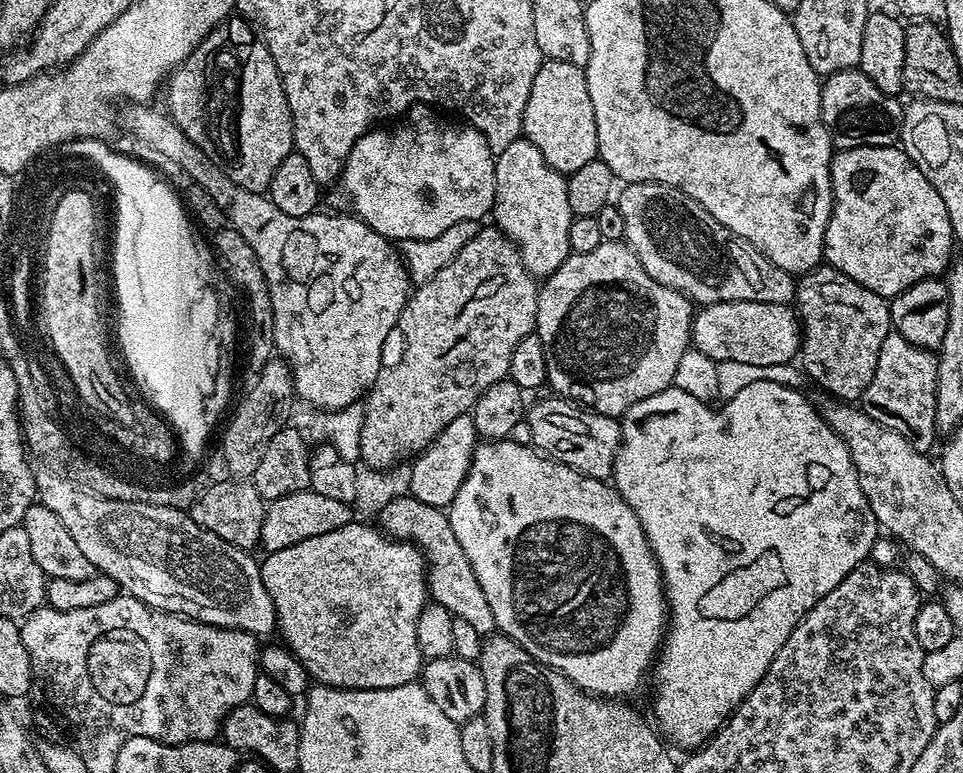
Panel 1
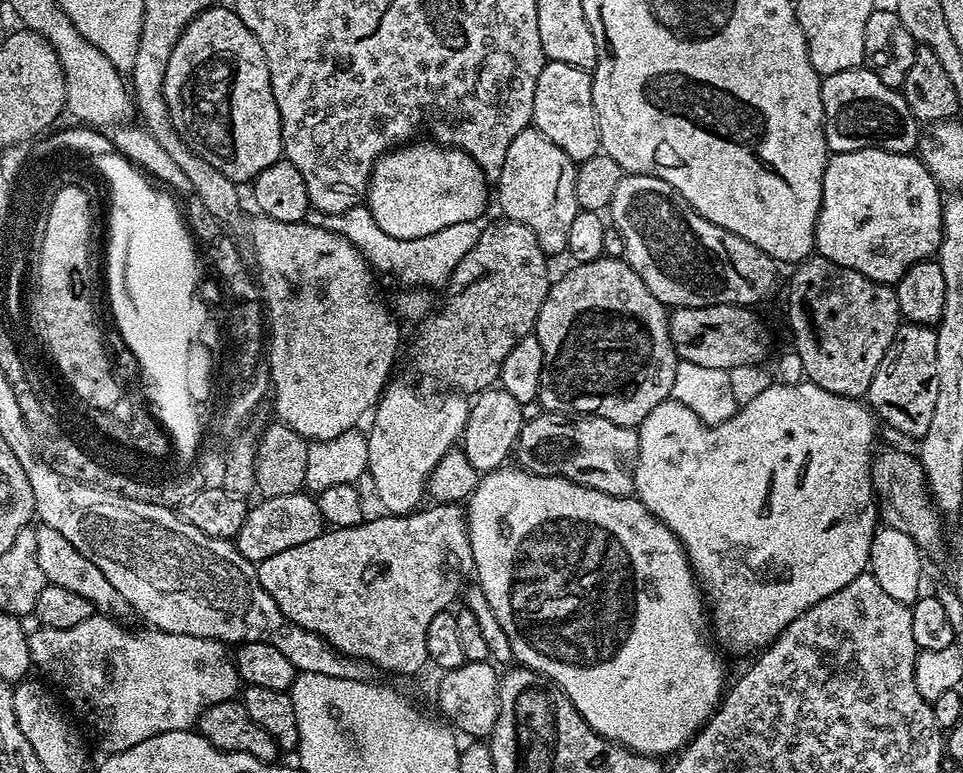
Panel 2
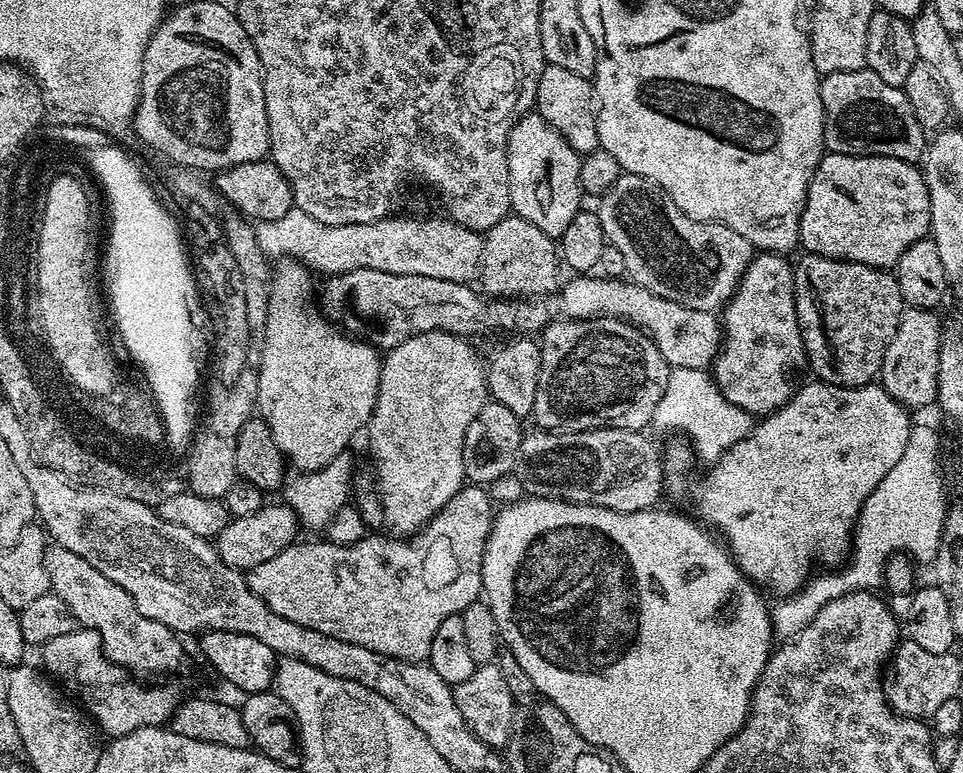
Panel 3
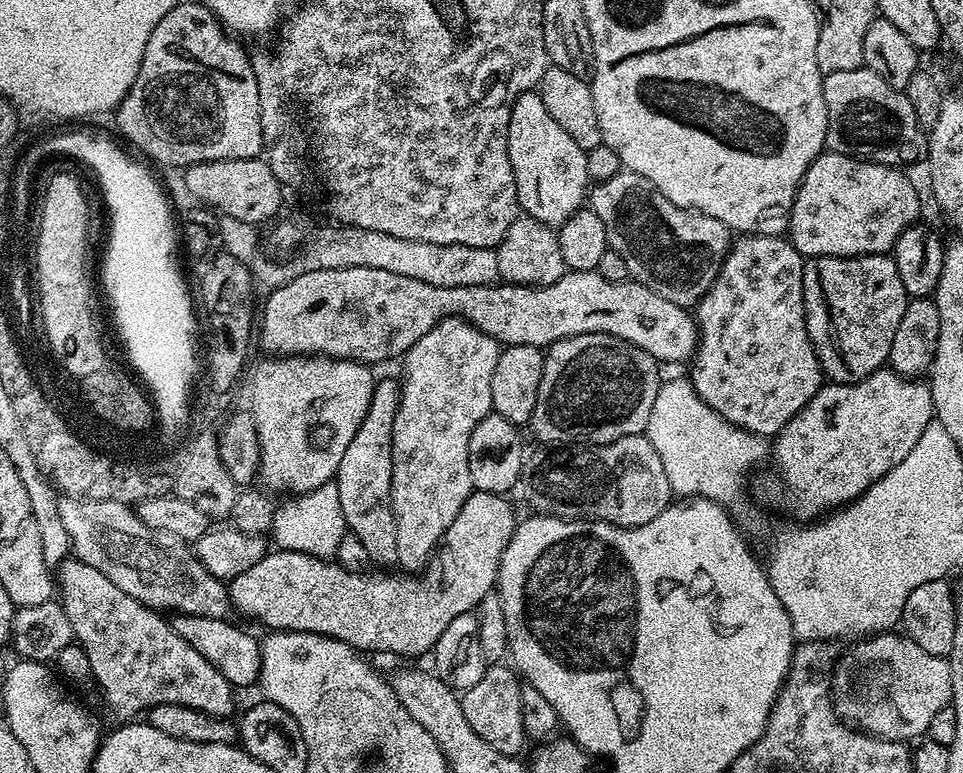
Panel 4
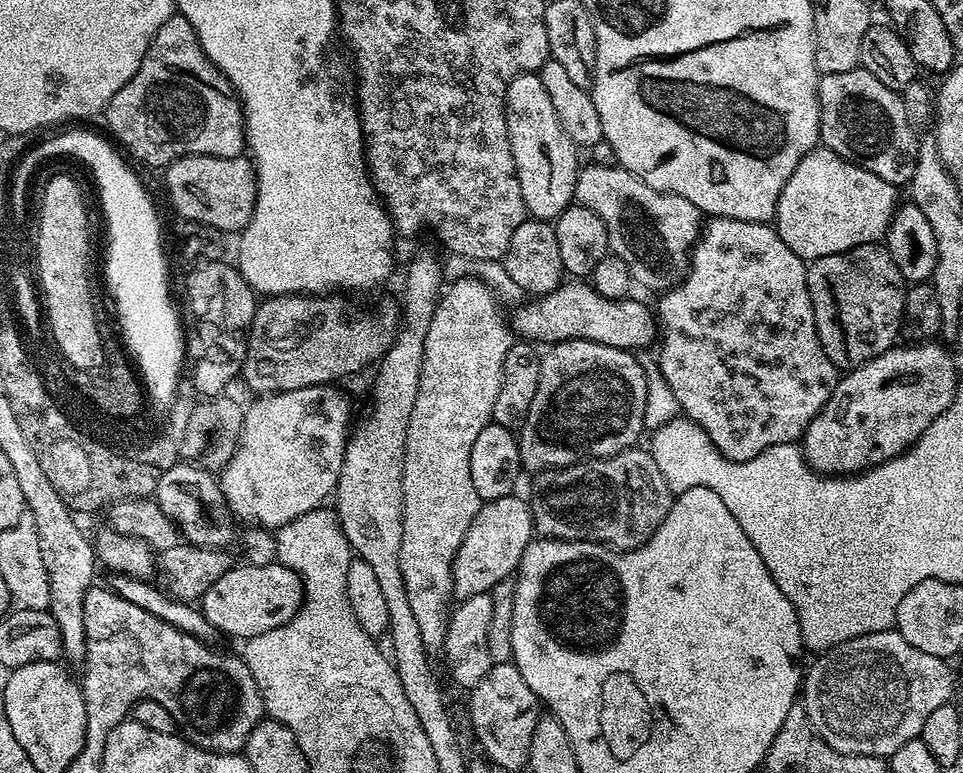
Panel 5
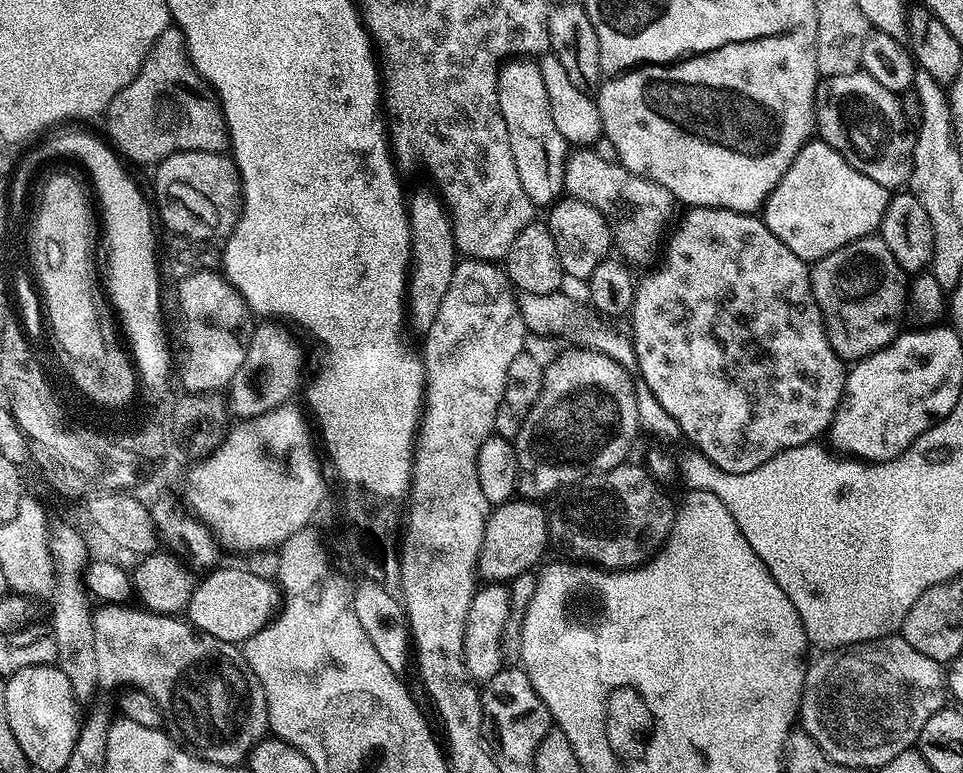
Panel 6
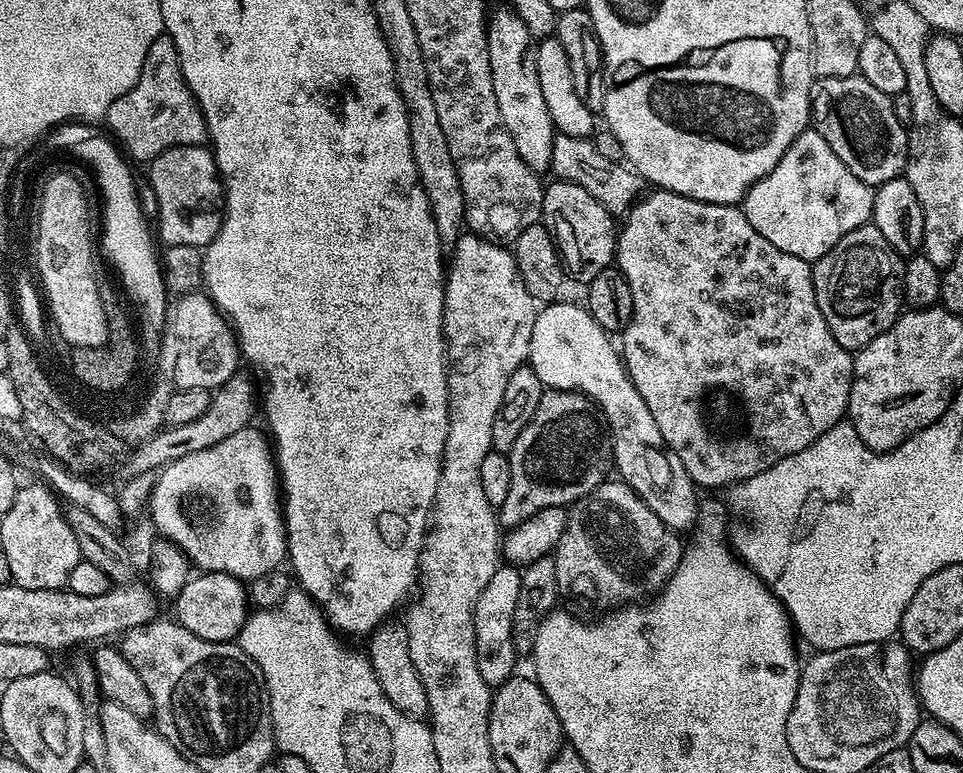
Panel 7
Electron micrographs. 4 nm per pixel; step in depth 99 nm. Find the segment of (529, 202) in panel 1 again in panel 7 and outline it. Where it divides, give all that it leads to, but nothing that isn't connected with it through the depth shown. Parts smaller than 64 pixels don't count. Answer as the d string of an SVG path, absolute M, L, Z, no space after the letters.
M508 6L498 9L493 16L491 13L486 23L490 74L494 82L498 114L502 114L506 130L510 130L510 138L514 138L514 150L518 150L522 162L526 162L526 166L530 166L530 170L537 174L547 173L552 167L552 146L558 133L552 127L550 110L546 110L542 86L538 86L533 34L526 22Z

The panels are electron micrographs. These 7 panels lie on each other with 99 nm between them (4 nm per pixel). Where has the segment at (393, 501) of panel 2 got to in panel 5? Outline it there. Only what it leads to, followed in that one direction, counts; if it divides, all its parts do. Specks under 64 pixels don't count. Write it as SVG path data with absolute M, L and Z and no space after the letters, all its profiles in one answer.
M475 278L453 279L443 289L434 318L430 318L430 331L426 333L418 398L414 398L414 414L410 414L410 426L406 430L404 521L400 551L406 598L410 598L410 607L422 632L422 642L432 654L443 649L448 630L450 605L454 600L452 567L456 551L458 546L462 546L462 538L466 538L466 530L470 530L470 522L474 514L478 514L482 503L470 478L470 449L478 434L482 434L484 427L492 423L494 398L498 398L498 390L502 386L502 362L506 362L506 354L513 342L514 333L506 319L505 309L487 285Z

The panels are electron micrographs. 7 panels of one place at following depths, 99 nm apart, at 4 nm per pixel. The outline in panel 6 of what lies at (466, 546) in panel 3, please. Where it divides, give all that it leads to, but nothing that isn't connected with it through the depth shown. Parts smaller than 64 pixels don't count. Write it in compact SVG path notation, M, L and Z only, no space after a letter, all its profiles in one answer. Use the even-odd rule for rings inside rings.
M513 498L506 504L495 505L489 511L482 534L482 550L478 565L479 575L485 581L511 582L523 572L533 571L545 559L544 551L550 548L550 537L548 512L544 506L540 502ZM220 566L209 571L203 579L205 580L201 584L199 581L193 587L192 597L186 609L187 623L191 624L197 632L205 632L208 636L213 636L222 642L230 642L237 646L251 641L252 636L258 634L258 630L266 627L269 620L276 615L278 605L282 600L281 593L273 581L250 574L247 567L244 566L240 566L240 568L222 568Z

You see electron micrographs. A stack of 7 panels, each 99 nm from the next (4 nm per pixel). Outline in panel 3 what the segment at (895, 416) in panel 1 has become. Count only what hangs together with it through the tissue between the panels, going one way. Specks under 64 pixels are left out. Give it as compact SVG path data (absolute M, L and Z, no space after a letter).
M905 307L900 316L898 330L894 330L894 338L890 338L890 346L886 346L886 358L882 358L878 383L906 409L924 408L936 404L938 394L938 350L942 335L939 311L931 308Z

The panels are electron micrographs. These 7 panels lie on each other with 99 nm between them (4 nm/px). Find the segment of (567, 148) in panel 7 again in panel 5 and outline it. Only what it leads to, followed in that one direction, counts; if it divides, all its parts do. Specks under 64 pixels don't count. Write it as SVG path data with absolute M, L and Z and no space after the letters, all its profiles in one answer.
M589 163L589 168L581 167L576 173L575 203L586 206L602 218L602 226L608 231L610 252L622 258L629 267L629 274L637 285L644 288L660 288L667 290L684 279L690 263L690 253L700 239L702 231L702 213L694 202L686 202L686 198L675 196L669 192L659 192L646 186L644 180L630 174L625 168L606 164Z

